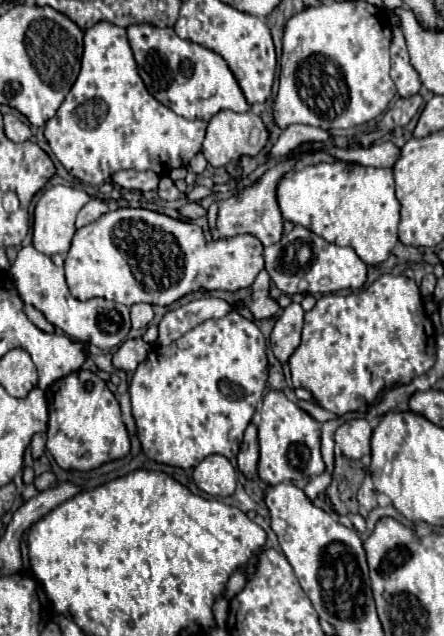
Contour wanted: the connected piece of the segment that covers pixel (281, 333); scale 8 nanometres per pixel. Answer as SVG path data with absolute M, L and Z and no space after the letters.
M292 302L278 316L270 334L270 344L272 344L274 356L280 362L288 362L290 354L300 346L302 322L304 322L304 310L298 302Z

